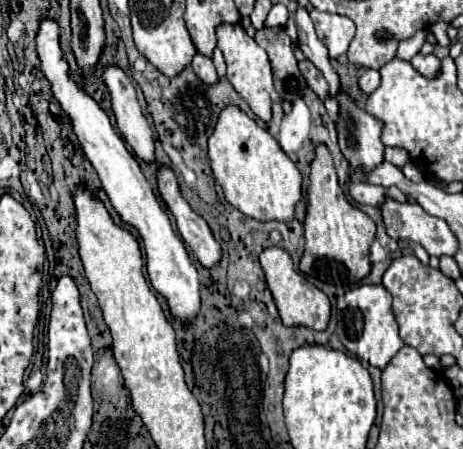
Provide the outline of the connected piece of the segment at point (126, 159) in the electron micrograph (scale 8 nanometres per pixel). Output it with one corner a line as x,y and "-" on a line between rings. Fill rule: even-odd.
50,19
40,21
40,31
38,31
38,39
36,39
40,69
48,77
48,81
52,85
52,93
58,99
60,107
72,119
74,133
82,145
88,161
96,169
112,207
116,209
116,213
120,215
120,219
126,225
134,227
140,233
142,243
144,243
144,253
146,253
148,279
150,279
152,287
166,299
172,317
178,319
182,323
182,327
186,329
198,317
198,311
200,311
198,271
192,265
182,239
172,229
166,211
160,207
146,177
142,175
140,165
136,163
134,155
126,149
124,141
114,133
108,115
100,109
100,105
96,101
92,101
84,93
84,89
80,85
76,85
70,79
68,63
64,61
64,53
58,43
58,33
60,33
60,29
58,29
56,21
50,21

